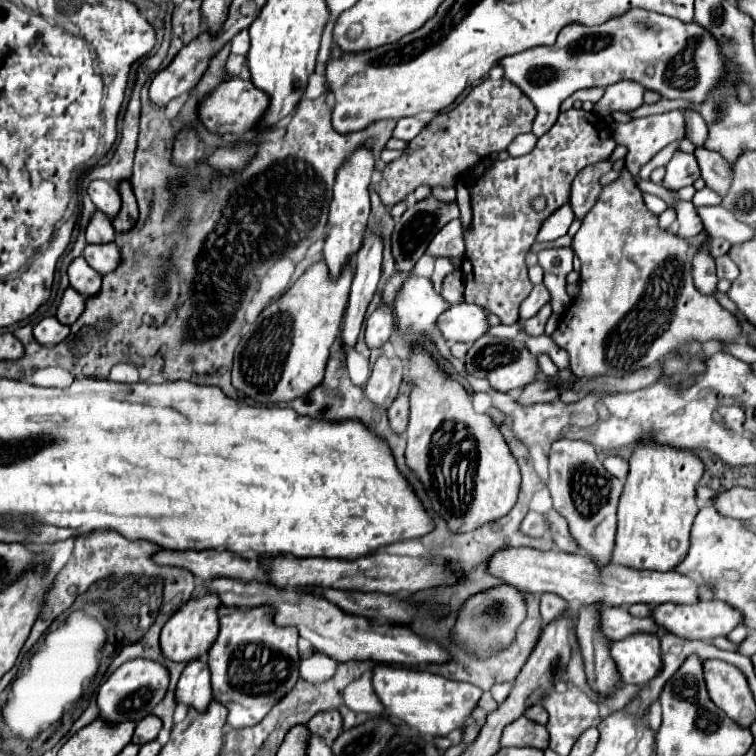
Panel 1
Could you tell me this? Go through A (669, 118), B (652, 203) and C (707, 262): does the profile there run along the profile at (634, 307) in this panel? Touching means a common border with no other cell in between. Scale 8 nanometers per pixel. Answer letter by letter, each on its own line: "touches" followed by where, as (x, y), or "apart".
A: touches (630, 171)
B: touches (646, 206)
C: touches (693, 280)

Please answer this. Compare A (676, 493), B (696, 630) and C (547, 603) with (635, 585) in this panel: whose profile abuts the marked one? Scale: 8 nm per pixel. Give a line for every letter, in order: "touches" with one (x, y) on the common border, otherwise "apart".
A: touches (642, 569)
B: touches (678, 603)
C: touches (558, 596)

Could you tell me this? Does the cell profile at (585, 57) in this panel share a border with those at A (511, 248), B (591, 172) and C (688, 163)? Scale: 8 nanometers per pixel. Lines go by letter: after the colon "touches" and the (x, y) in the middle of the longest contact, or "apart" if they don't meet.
A: touches (551, 126)
B: apart
C: apart

